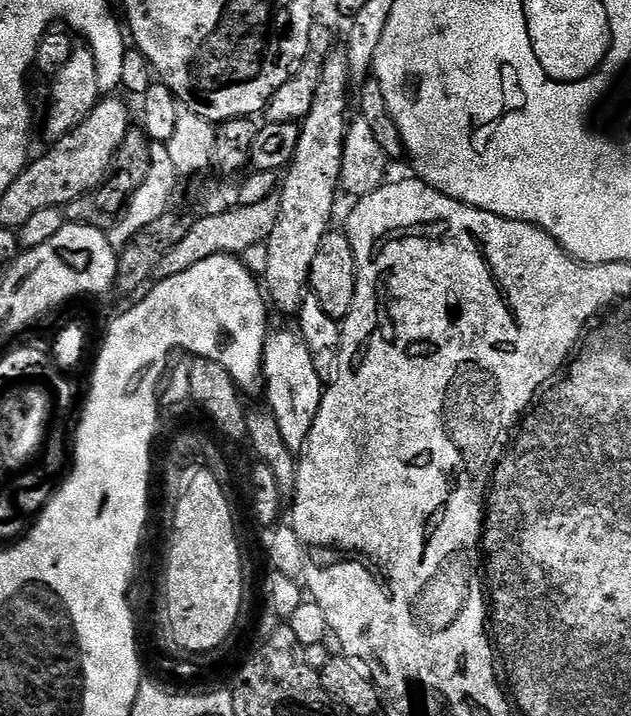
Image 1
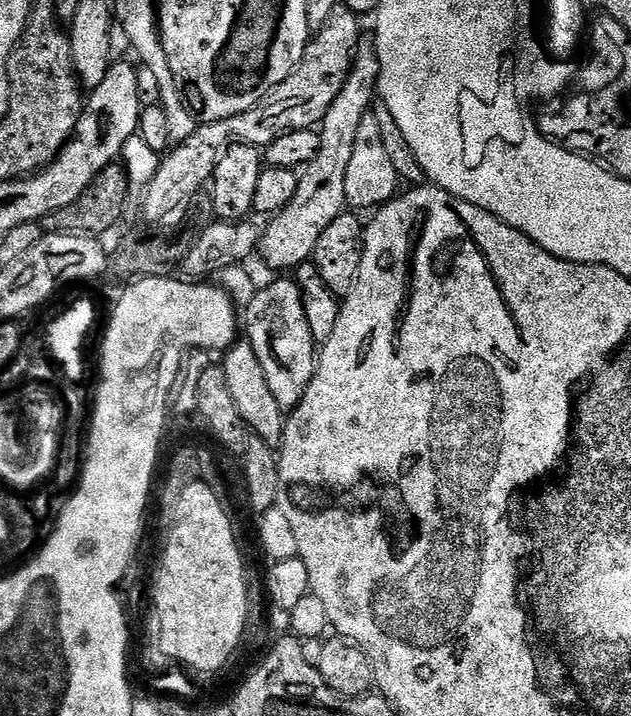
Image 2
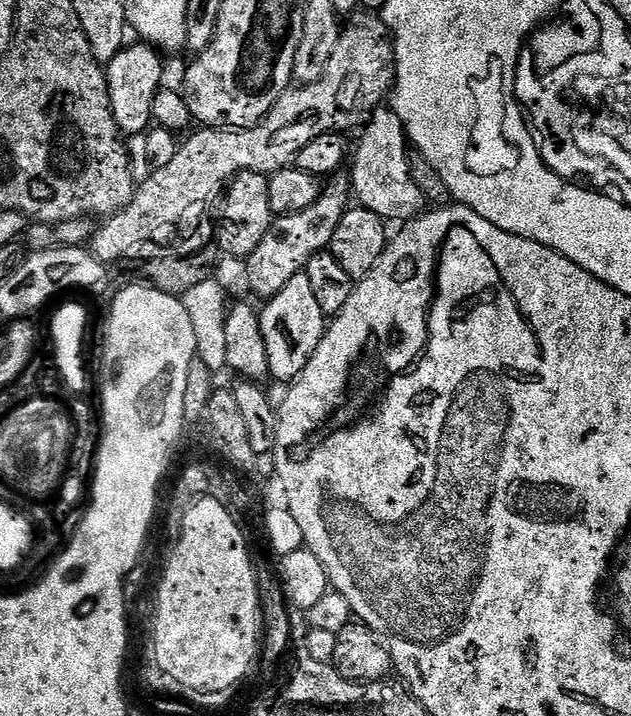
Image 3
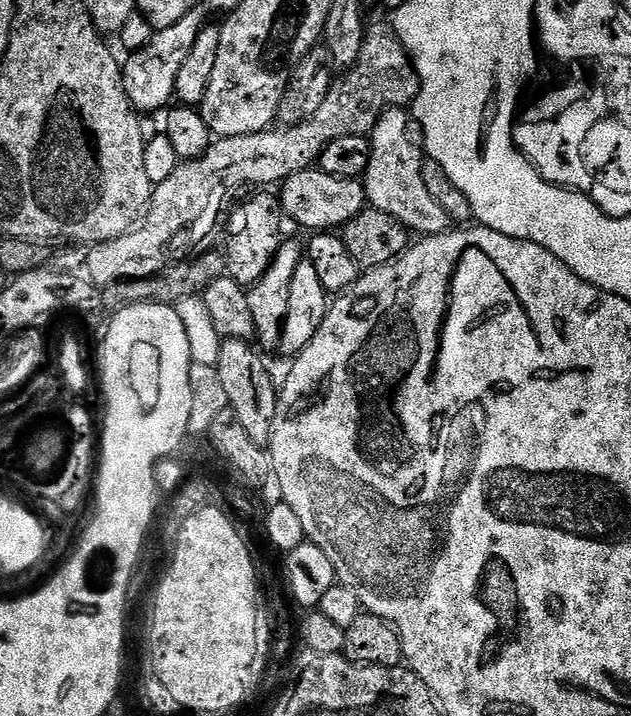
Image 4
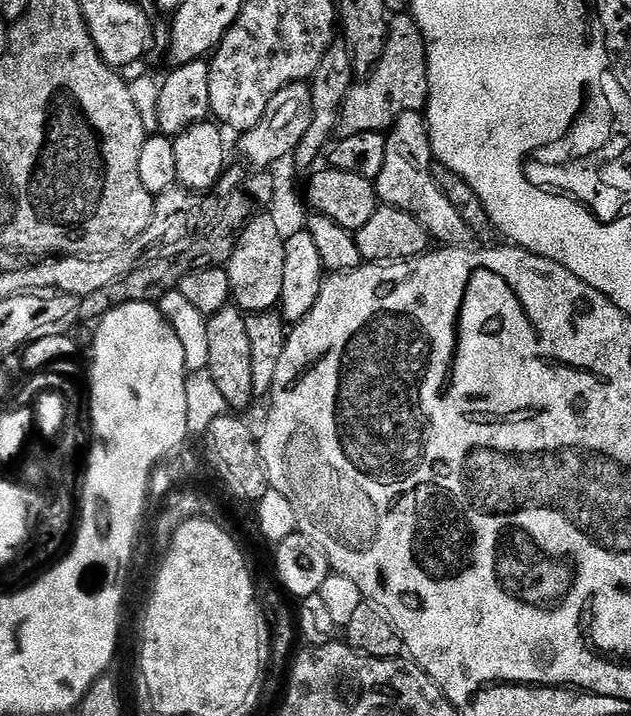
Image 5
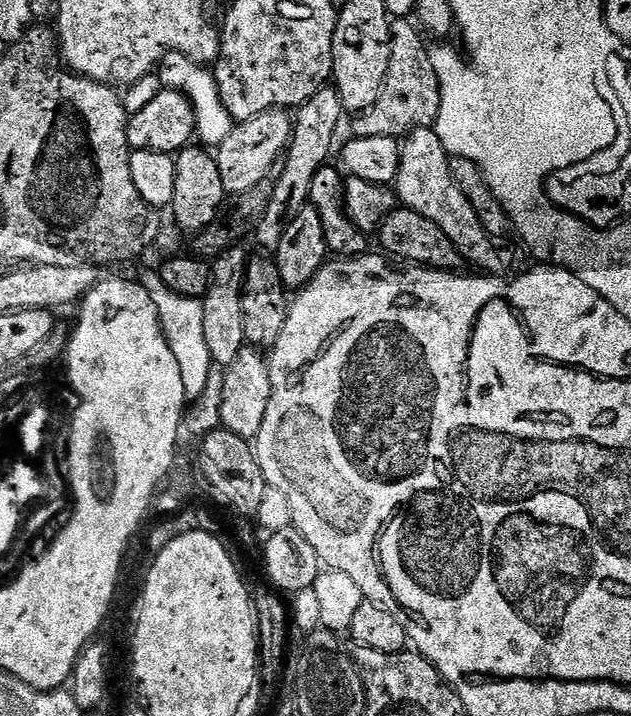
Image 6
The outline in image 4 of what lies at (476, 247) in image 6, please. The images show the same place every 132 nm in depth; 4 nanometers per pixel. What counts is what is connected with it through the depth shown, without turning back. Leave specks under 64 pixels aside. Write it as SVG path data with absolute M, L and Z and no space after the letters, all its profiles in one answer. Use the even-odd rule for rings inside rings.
M388 108L380 115L370 134L369 164L362 175L362 183L371 207L402 222L409 233L421 237L436 236L439 232L449 231L448 212L436 201L435 194L424 181L426 160L421 145L417 141L415 144L408 133L408 120L410 124L409 113L402 108Z

